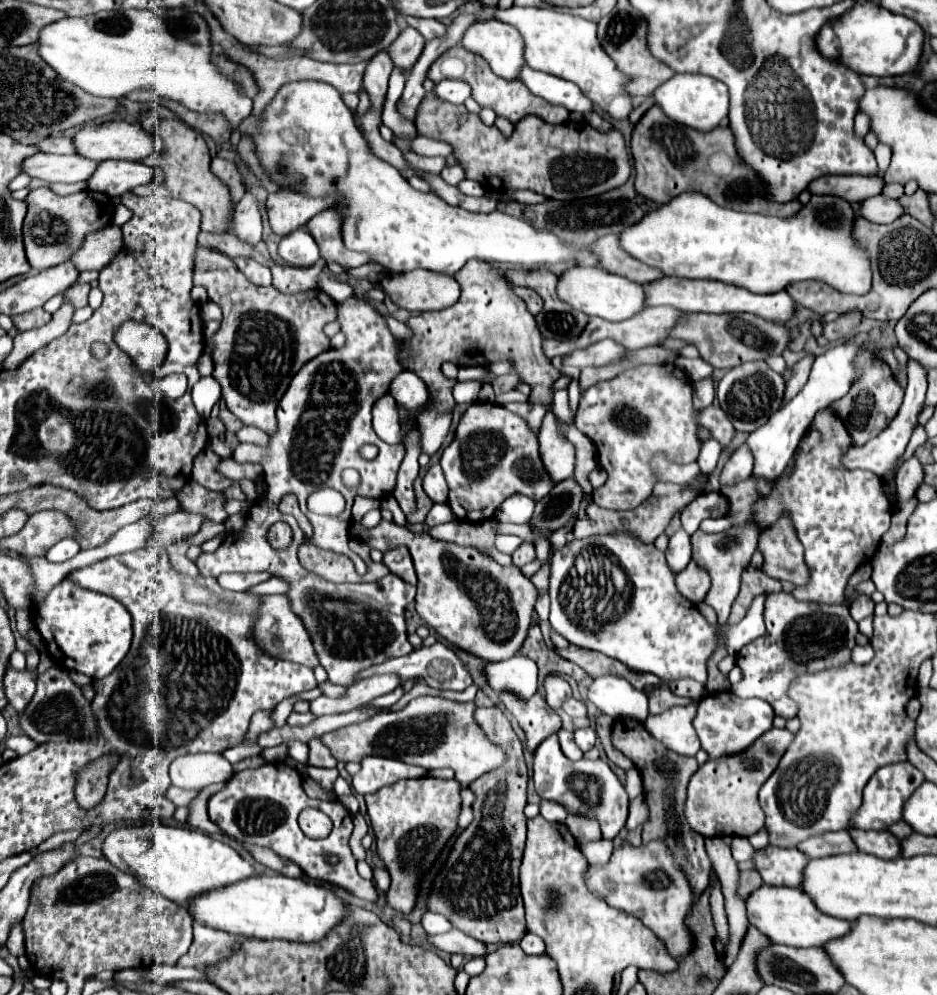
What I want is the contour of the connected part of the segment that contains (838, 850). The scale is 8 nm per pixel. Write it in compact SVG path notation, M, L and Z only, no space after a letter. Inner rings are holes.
M841 829L841 831L823 833L821 837L803 841L803 845L797 845L797 849L801 849L811 859L821 859L821 857L831 857L831 855L853 853L853 851L857 851L857 845L849 837L849 833L845 829Z

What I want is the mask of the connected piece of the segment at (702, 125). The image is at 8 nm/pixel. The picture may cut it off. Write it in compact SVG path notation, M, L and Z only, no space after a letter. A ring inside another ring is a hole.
M673 75L657 93L653 93L657 105L665 109L665 115L677 123L695 127L695 129L715 129L721 119L729 113L729 93L723 81L717 81L707 75Z

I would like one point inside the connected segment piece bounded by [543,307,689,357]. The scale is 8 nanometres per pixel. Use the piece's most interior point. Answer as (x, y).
(652, 328)

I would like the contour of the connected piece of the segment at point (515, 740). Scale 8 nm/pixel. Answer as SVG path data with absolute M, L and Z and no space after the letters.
M499 707L477 709L475 715L477 723L485 727L485 735L509 753L509 761L501 769L489 771L473 781L471 791L475 793L475 819L457 837L443 871L433 883L427 905L429 911L447 915L457 929L487 945L517 943L527 931L519 893L519 865L527 831L527 817L523 813L527 805L527 765L521 741Z

